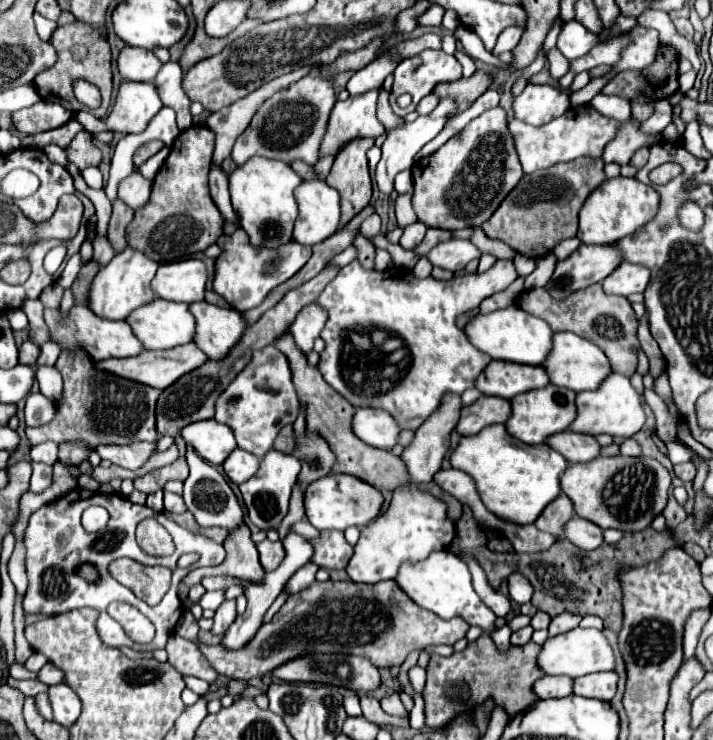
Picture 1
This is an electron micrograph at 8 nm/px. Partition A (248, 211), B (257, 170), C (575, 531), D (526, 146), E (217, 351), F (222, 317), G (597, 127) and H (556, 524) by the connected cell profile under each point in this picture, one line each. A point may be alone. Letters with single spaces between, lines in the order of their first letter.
A B
C
D G
E F
H

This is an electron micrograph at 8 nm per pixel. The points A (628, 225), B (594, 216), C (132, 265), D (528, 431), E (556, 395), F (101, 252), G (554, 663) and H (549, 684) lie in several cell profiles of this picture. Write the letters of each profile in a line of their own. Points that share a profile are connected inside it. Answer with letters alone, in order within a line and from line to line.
A B
C
D E
F
G
H

